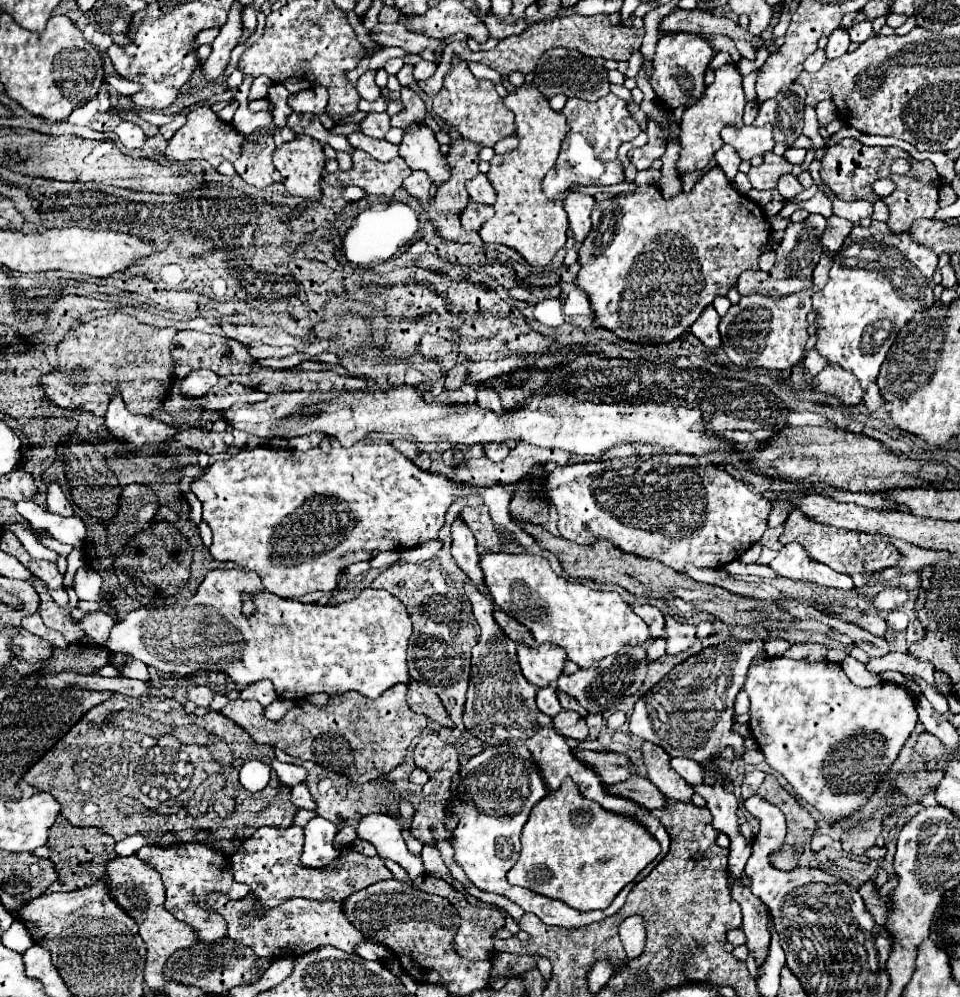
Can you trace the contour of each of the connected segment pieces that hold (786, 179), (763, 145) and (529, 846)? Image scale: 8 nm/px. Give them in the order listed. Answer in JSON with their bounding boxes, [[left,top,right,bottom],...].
[[778,173,802,199],[722,125,774,161],[508,779,660,911]]

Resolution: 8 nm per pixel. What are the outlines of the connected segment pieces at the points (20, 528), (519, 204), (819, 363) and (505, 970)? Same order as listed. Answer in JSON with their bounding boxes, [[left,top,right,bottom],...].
[[8,523,56,561],[480,83,568,267],[804,349,828,383],[490,953,536,977]]

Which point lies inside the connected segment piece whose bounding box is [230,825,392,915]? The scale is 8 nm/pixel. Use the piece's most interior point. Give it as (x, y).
(269, 862)

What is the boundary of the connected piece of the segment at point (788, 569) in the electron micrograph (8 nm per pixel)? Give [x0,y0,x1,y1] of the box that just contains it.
[770,543,854,589]

